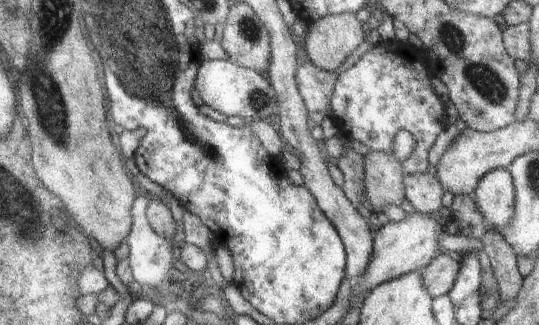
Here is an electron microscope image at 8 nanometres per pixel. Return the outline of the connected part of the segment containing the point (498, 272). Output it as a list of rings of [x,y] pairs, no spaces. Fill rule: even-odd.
[[[490,228],[485,230],[481,241],[481,249],[488,256],[492,270],[499,282],[501,300],[504,303],[515,301],[523,285],[516,264],[516,254],[502,235],[498,235]]]

